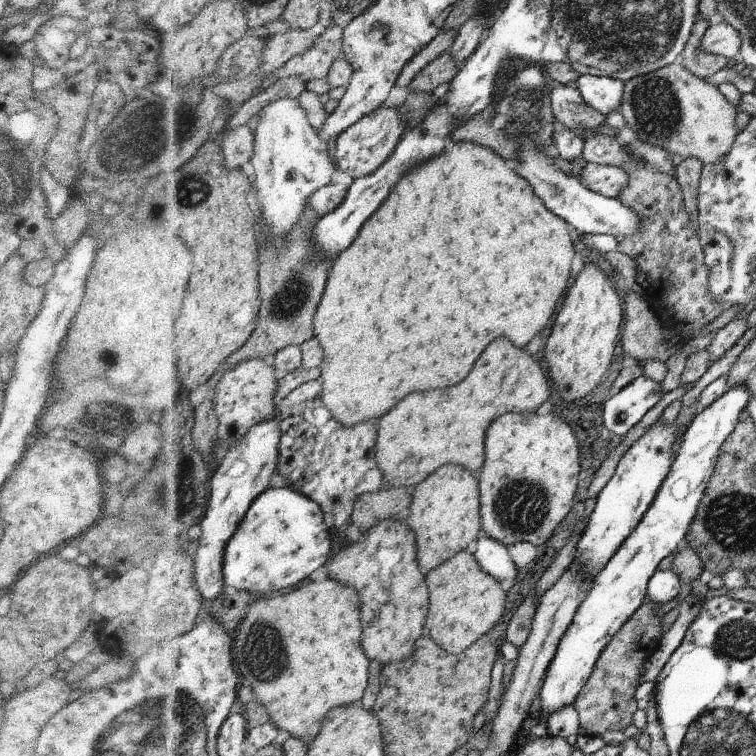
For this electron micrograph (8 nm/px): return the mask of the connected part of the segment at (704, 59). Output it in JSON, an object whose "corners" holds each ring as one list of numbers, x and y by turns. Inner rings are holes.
{"corners":[[701,16,697,18,697,22,693,26,692,36,679,59,683,67,687,67,703,79,711,74,716,74,718,70,722,70,729,64,726,57,705,53,701,48,702,38,705,36,708,27,713,24,713,21,710,20,709,22,708,19,703,19]]}

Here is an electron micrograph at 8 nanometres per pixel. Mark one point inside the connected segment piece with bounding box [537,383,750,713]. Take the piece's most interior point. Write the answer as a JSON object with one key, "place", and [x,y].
{"place":[620,589]}

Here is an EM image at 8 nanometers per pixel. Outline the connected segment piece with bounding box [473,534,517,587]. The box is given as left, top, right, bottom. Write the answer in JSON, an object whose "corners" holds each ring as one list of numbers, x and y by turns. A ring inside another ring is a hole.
{"corners":[[480,535,476,542,476,552,473,553,477,561,482,562,481,569,491,574,498,582,508,587,513,586,517,577,517,566,508,552,507,546,500,542]]}

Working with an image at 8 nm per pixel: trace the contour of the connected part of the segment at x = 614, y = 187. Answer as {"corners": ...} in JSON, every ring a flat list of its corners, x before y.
{"corners":[[590,162,581,170,579,180,595,193,612,198,616,198,629,182,624,169]]}

